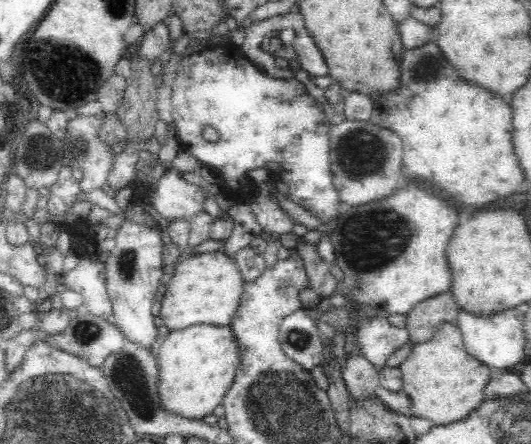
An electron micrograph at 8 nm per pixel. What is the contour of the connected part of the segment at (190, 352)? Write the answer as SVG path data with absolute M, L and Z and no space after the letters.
M193 325L172 331L164 339L157 360L157 405L168 415L196 421L214 413L232 383L238 354L231 326Z

